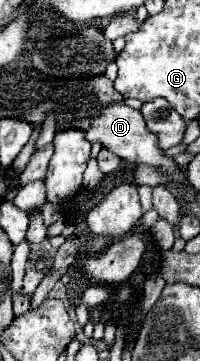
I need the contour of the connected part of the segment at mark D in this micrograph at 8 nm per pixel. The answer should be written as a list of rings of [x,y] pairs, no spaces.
[[[106,105],[98,115],[96,119],[92,119],[92,125],[84,131],[86,135],[86,141],[90,143],[102,143],[102,147],[110,149],[112,153],[116,153],[120,159],[128,161],[128,163],[148,163],[148,165],[160,165],[160,171],[164,177],[170,177],[180,169],[170,157],[164,157],[160,147],[158,147],[158,141],[156,141],[156,135],[148,133],[146,125],[144,125],[144,119],[142,119],[142,113],[128,107],[128,105]]]

